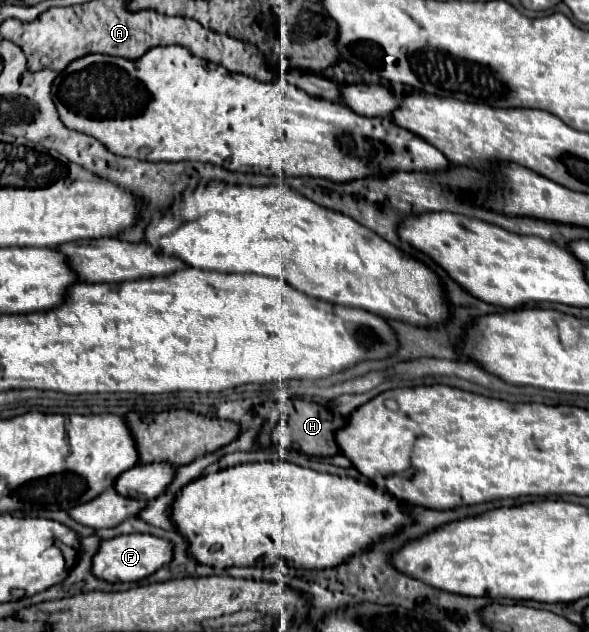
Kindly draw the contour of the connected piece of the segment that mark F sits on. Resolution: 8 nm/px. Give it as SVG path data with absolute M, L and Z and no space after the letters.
M128 534L104 540L98 554L92 560L92 572L106 582L134 582L154 574L158 568L170 564L172 560L172 542L150 536L150 534Z

